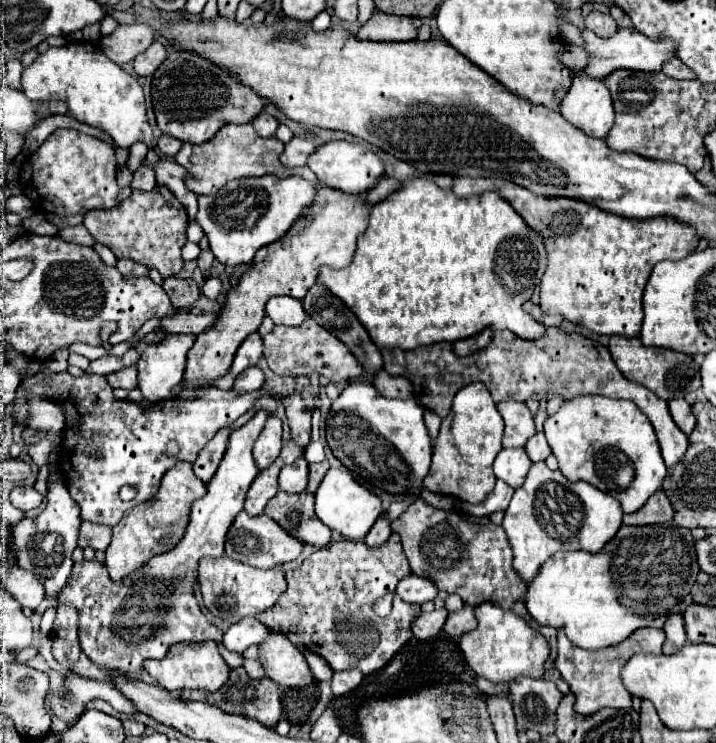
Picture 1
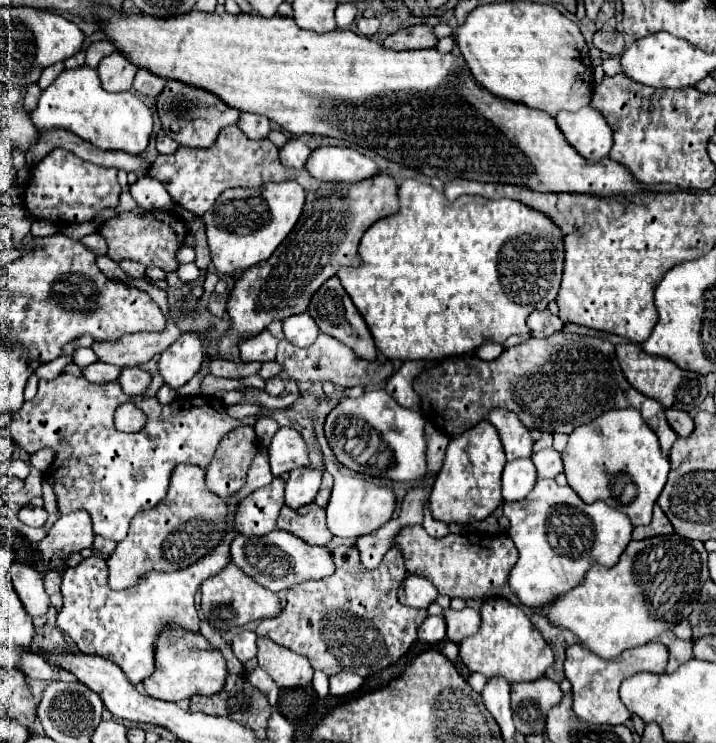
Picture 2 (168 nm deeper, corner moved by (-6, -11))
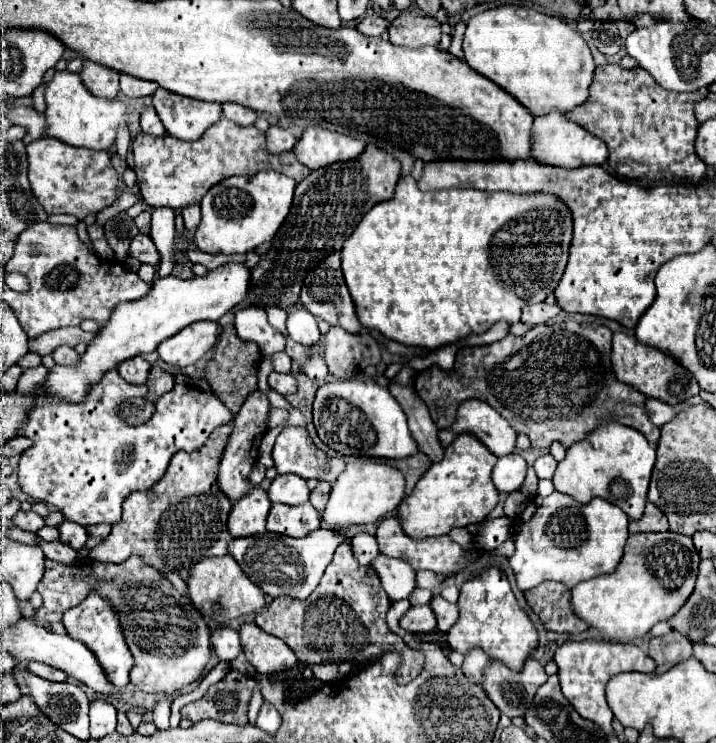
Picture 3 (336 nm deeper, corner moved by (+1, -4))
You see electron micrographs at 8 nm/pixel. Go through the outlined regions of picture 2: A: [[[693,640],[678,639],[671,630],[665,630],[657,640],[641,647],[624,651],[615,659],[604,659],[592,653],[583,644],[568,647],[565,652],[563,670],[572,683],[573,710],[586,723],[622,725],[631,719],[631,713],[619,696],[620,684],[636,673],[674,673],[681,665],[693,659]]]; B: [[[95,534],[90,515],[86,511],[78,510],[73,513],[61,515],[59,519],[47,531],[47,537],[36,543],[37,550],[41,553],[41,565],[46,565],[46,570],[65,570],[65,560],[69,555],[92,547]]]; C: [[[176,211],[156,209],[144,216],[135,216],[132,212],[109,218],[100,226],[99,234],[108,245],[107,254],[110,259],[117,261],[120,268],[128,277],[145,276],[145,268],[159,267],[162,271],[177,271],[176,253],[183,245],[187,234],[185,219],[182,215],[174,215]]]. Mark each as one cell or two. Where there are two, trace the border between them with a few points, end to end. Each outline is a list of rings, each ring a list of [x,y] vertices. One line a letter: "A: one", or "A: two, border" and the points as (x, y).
A: two, border (656, 640), (667, 651), (665, 672)
B: one
C: two, border (119, 263), (123, 259), (128, 258), (140, 262), (145, 267)

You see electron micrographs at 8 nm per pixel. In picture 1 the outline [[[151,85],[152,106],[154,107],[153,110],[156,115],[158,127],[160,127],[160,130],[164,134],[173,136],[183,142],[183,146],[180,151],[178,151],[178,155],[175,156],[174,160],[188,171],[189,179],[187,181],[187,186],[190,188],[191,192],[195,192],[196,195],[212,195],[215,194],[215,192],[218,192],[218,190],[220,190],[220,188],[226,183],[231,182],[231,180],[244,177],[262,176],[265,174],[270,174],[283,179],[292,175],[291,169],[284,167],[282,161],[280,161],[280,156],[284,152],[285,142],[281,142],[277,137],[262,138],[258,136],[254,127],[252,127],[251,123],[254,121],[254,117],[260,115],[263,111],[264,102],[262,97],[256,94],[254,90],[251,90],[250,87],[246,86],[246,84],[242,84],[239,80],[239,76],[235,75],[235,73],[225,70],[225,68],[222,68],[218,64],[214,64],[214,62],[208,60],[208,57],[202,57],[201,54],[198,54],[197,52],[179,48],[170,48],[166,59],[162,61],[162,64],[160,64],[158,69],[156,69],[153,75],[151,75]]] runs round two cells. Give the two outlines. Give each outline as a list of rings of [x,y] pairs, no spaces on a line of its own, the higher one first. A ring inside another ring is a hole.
[[[170,48],[166,59],[151,75],[151,85],[158,127],[183,143],[204,144],[226,124],[252,123],[264,108],[262,97],[242,84],[238,75],[191,50]]]
[[[226,124],[221,131],[204,144],[183,143],[175,156],[175,162],[186,168],[189,174],[187,186],[196,195],[212,195],[231,180],[270,174],[280,179],[292,175],[291,169],[283,166],[280,156],[284,152],[285,142],[279,138],[262,138],[252,124]]]

